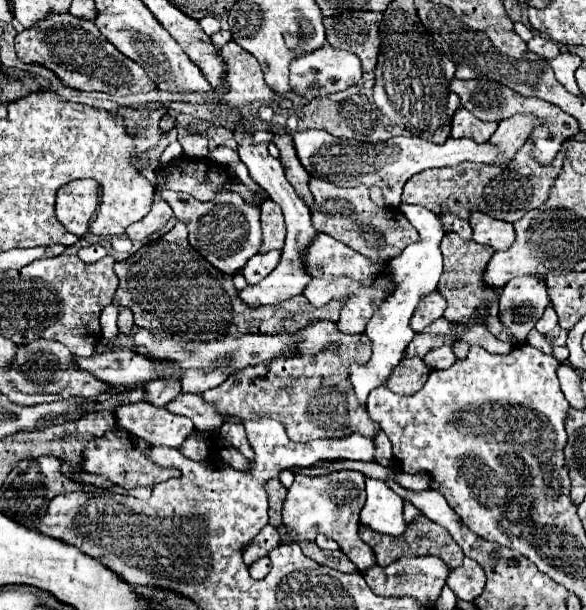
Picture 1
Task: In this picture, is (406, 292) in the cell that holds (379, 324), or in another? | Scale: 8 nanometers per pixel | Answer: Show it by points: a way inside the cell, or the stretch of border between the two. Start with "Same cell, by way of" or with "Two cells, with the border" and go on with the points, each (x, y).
Same cell, by way of (380, 328), (403, 307)

